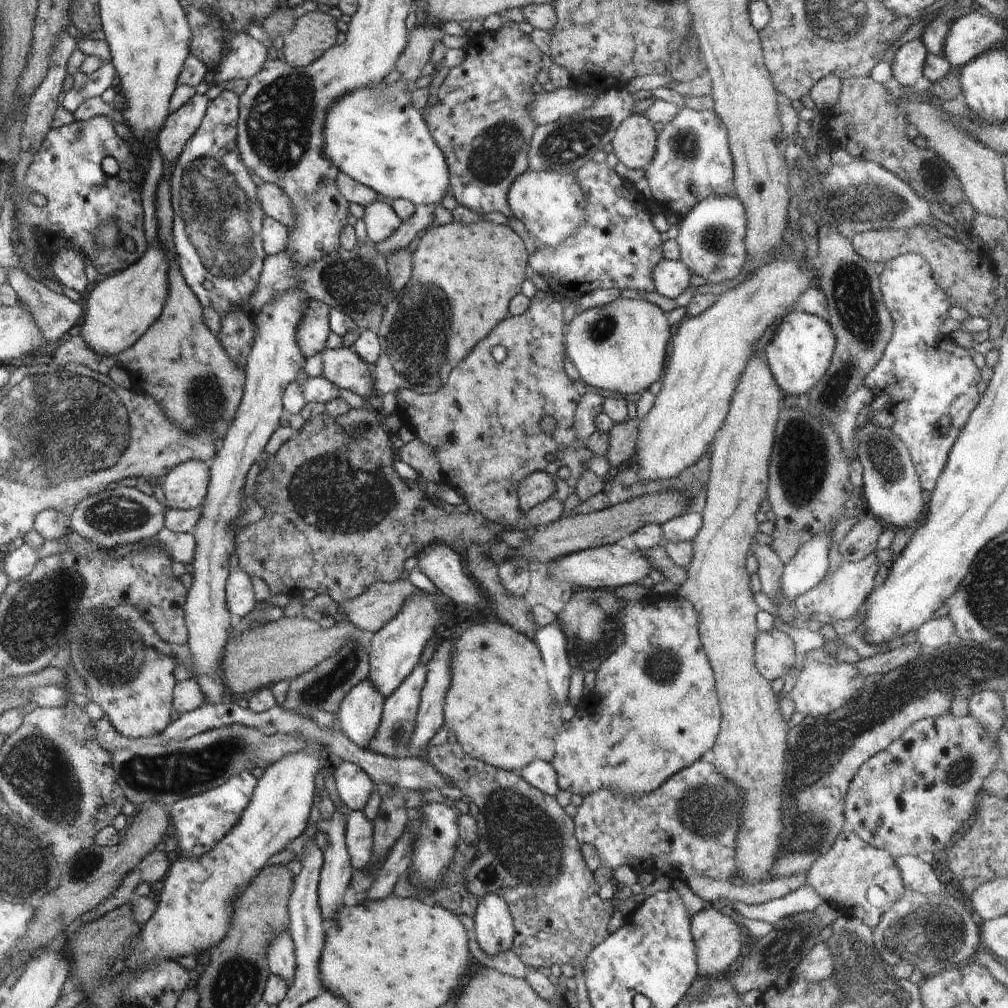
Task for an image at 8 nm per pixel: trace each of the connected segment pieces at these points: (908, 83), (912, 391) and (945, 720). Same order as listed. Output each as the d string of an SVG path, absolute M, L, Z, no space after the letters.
M920 39L906 42L891 62L892 75L904 87L913 87L923 76L923 69L928 57L925 44Z
M915 253L899 255L897 258L885 263L884 271L879 275L879 278L884 303L889 309L891 316L894 318L895 332L884 352L883 358L878 362L878 365L874 370L868 374L864 385L871 391L873 399L876 399L878 394L886 394L890 399L888 410L892 415L894 415L894 424L892 424L890 430L907 447L915 470L917 471L923 492L928 492L928 494L930 494L930 492L932 493L935 490L938 478L940 477L942 470L944 470L944 466L946 466L947 457L949 456L954 442L959 438L960 432L966 425L970 414L980 403L982 391L977 388L977 385L982 381L981 370L976 367L976 364L974 364L969 350L961 348L954 340L952 340L951 337L942 334L940 326L942 326L944 320L949 318L949 311L953 305L951 304L951 299L944 293L944 290L941 290L936 285L931 274L930 266L922 256Z
M946 712L938 718L916 722L888 748L860 766L844 802L847 828L870 846L887 851L893 858L947 849L962 835L977 811L984 779L1000 768L1001 755L996 739L972 714L952 716Z

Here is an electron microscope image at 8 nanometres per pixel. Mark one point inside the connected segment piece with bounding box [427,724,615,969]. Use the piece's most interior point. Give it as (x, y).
(526, 847)

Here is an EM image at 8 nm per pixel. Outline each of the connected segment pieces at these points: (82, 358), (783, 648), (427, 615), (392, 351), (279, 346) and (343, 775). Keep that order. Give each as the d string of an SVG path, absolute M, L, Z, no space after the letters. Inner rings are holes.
M81 335L68 338L64 344L60 344L56 354L53 358L48 358L48 362L56 362L56 365L75 363L86 366L97 373L109 372L116 365L116 359L96 351Z
M782 631L759 633L755 641L754 664L768 682L783 678L797 664L794 642Z
M421 592L410 598L403 610L384 624L380 630L372 634L369 646L369 674L367 680L373 684L376 691L386 699L412 673L419 663L424 646L436 636L441 622L443 610L453 605L444 594L428 594Z
M484 220L479 221L479 222L474 222L474 224L464 224L464 223L452 221L450 222L450 224L436 226L436 228L429 226L424 232L422 232L422 234L420 235L420 244L418 244L418 248L416 248L416 251L411 254L411 278L410 280L408 280L408 282L406 282L406 285L399 292L399 294L393 297L388 303L385 304L381 322L379 324L378 330L376 331L377 337L379 339L381 352L380 352L379 358L376 360L376 363L373 366L371 366L371 370L370 370L372 374L372 378L373 378L374 402L382 398L383 395L386 395L392 391L398 391L399 389L409 389L409 390L415 391L416 393L431 394L431 393L437 392L440 387L444 386L444 384L447 382L447 377L449 376L451 369L453 367L456 367L461 361L463 361L463 359L466 357L466 354L468 354L468 352L471 352L475 348L475 345L480 340L482 340L484 336L487 337L487 335L491 333L494 327L496 327L501 321L504 321L509 316L508 302L510 302L510 298L514 296L514 292L518 290L518 284L522 282L522 278L524 278L524 280L526 279L528 263L529 263L529 255L527 253L523 240L520 237L518 237L518 234L516 234L516 232L514 232L514 230L512 230L512 228L509 226L496 225L496 224L493 224L492 222L488 222ZM468 242L472 242L472 250L474 250L474 254L476 254L476 258L474 258L474 260L468 260Z
M296 286L284 290L258 312L254 312L255 338L245 363L243 396L227 436L219 443L215 456L209 463L209 486L202 506L202 516L192 531L196 553L194 582L187 593L184 606L185 622L190 649L191 674L200 686L205 702L217 704L228 696L228 688L221 674L224 648L236 620L227 610L225 585L230 574L229 558L235 552L235 540L230 523L238 516L240 489L251 480L253 472L261 466L260 453L278 423L284 416L282 396L286 386L300 377L305 357L296 343L296 332L301 316L307 310L308 297Z
M347 761L334 769L338 796L351 811L362 811L376 788L373 781L358 766Z

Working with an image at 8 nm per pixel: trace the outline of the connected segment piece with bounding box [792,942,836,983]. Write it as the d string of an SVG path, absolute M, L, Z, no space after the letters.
M816 943L810 953L793 969L793 974L809 981L818 983L835 976L834 962L825 943Z

